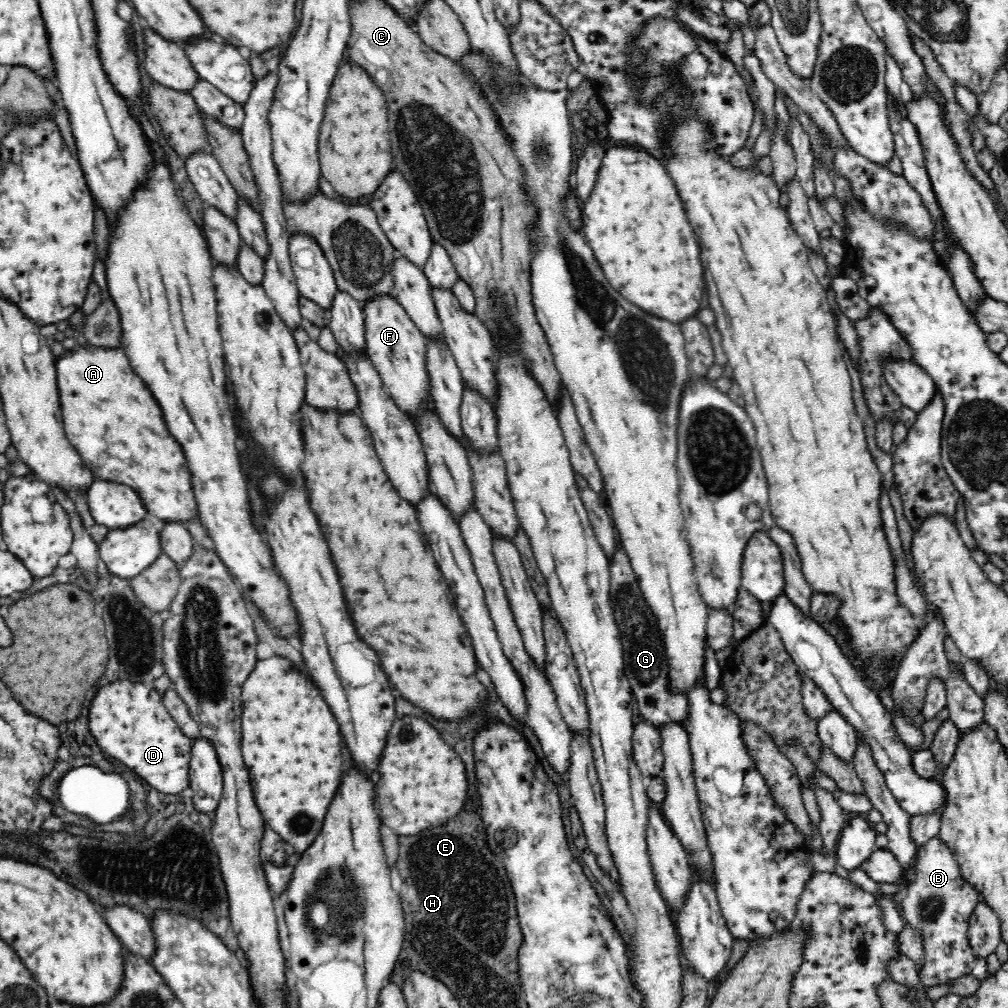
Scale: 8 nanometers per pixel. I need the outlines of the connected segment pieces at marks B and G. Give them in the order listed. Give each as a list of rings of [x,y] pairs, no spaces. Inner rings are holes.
[[[940,834],[918,848],[900,890],[893,897],[904,924],[922,938],[924,962],[917,968],[922,984],[950,984],[962,976],[975,976],[981,981],[990,977],[987,958],[976,954],[968,935],[968,920],[980,902],[978,896],[976,887],[964,879],[960,865],[954,857],[954,849]]]
[[[617,532],[615,551],[609,559],[611,576],[609,597],[615,623],[620,633],[624,672],[630,687],[633,688],[633,696],[636,697],[640,715],[642,715],[643,721],[654,724],[654,726],[664,724],[664,722],[681,722],[683,725],[686,722],[688,698],[671,686],[670,675],[668,675],[670,674],[670,661],[666,655],[664,637],[660,635],[660,629],[658,629],[656,613],[650,609],[650,605],[638,585],[630,557]]]

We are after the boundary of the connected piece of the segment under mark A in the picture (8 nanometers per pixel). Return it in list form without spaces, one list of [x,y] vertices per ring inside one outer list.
[[[76,345],[56,357],[54,366],[66,436],[95,479],[132,486],[158,525],[197,516],[184,454],[168,434],[156,400],[134,372],[126,351],[121,346]]]

